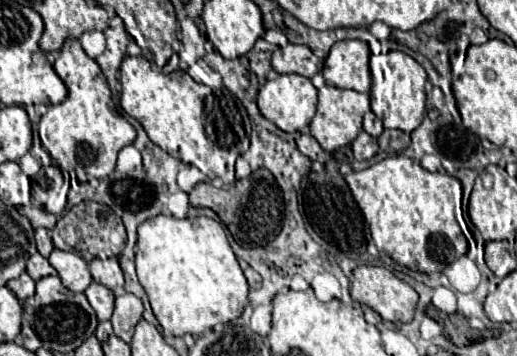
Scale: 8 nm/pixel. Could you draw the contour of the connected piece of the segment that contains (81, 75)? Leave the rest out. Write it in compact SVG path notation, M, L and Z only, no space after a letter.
M71 38L63 44L59 58L53 64L57 76L63 80L63 84L67 86L67 98L61 104L51 104L47 108L47 112L41 116L38 125L38 134L43 148L51 154L51 158L55 160L55 164L61 170L67 170L71 176L75 176L79 182L89 182L89 180L101 180L105 176L109 176L115 170L115 162L117 162L117 152L131 144L135 140L135 128L117 112L113 100L111 100L111 90L107 86L107 80L99 68L99 64L89 58L85 54L85 50L81 48L79 40Z

